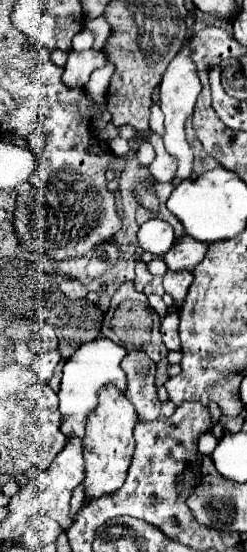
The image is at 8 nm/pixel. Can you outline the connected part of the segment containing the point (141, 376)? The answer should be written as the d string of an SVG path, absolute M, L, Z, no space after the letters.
M133 349L121 363L127 375L127 395L137 409L139 419L157 419L161 401L155 387L155 363L141 349Z

